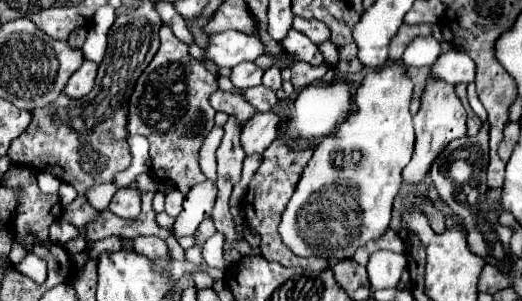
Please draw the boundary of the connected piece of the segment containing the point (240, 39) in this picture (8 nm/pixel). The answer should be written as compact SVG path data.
M226 31L210 35L210 45L206 57L212 59L218 67L234 67L242 61L256 61L266 53L266 45L258 41L258 35Z

